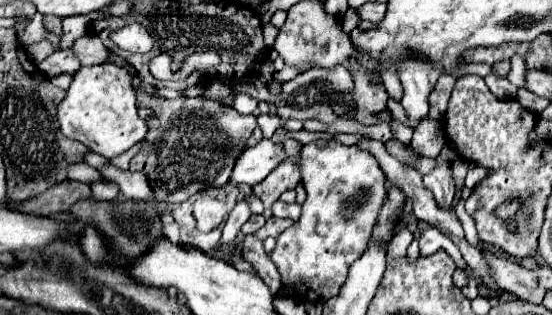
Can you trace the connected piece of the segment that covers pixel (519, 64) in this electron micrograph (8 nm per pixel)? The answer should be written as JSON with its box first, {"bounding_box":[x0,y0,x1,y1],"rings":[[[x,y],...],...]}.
{"bounding_box":[508,55,526,88],"rings":[[[514,55],[511,59],[511,69],[508,80],[518,88],[522,88],[525,85],[526,71],[524,58],[522,56]]]}

